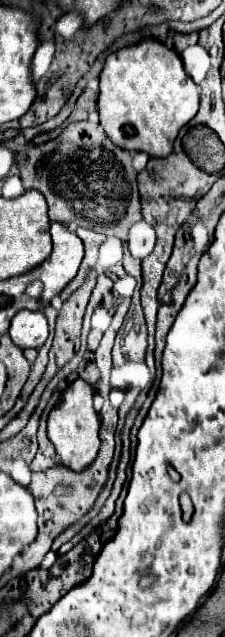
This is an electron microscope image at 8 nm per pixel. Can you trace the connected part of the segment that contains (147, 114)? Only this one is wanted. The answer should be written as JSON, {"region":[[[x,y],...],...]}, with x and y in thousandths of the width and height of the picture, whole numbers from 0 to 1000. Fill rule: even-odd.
{"region":[[[644,61],[476,86],[449,111],[440,184],[476,215],[520,231],[742,246],[804,199],[876,181],[876,171],[884,137],[831,118],[778,77],[698,61]]]}

